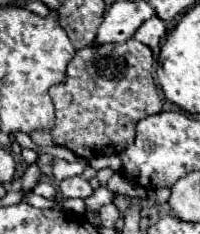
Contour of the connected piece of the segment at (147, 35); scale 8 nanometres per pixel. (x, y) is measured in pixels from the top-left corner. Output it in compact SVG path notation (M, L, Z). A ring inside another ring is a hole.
M151 17L151 19L147 19L147 21L135 31L133 37L135 37L137 41L145 43L147 47L155 49L155 47L161 43L161 37L165 35L165 31L167 31L165 21L161 21L159 17Z

